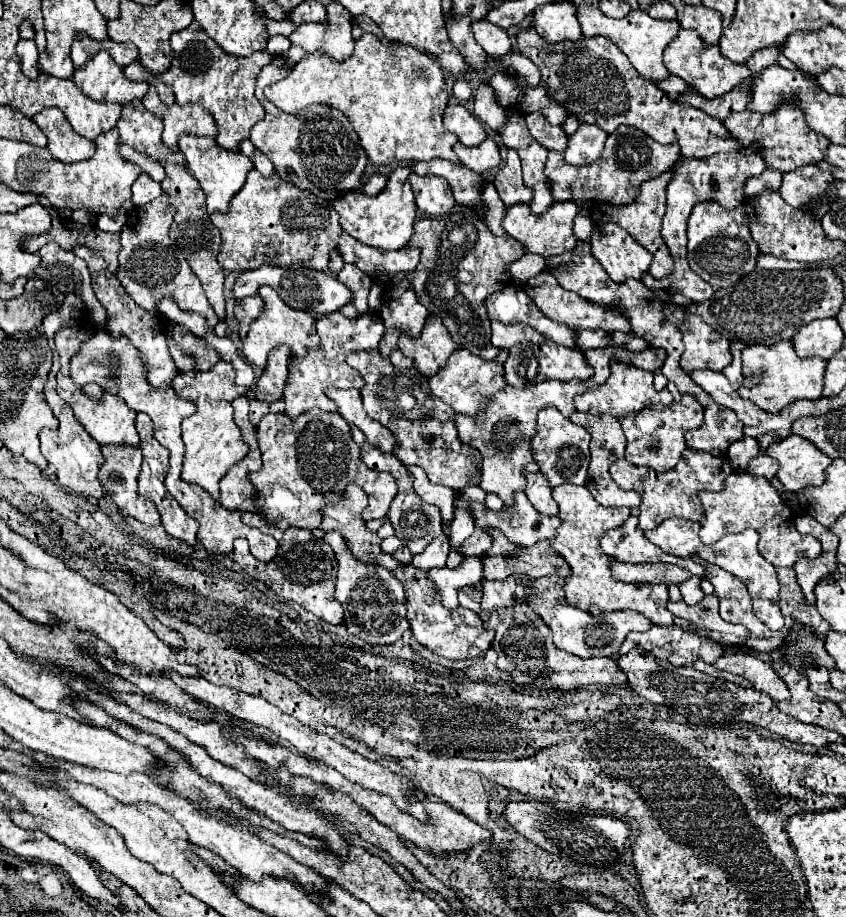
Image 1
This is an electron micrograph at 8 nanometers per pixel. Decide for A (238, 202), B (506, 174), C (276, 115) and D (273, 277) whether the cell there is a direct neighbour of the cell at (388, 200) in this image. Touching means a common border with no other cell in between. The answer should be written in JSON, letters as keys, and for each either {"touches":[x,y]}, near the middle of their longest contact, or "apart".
{"A":{"touches":[358,239]},"B":"apart","C":{"touches":[346,193]},"D":"apart"}

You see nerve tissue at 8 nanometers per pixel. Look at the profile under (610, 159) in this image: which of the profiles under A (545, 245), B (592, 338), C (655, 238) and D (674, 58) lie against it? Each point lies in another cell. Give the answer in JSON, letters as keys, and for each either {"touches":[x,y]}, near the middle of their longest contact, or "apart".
{"A":{"touches":[569,199]},"B":"apart","C":{"touches":[645,181]},"D":"apart"}

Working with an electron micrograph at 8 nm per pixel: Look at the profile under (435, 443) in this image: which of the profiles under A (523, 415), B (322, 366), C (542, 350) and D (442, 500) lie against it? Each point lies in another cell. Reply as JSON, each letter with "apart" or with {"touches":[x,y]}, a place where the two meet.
{"A":{"touches":[470,447]},"B":{"touches":[355,369]},"C":"apart","D":{"touches":[430,480]}}

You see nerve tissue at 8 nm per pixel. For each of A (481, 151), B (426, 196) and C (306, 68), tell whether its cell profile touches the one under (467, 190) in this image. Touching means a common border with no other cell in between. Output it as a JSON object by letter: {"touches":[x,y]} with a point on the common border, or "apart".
{"A":{"touches":[471,170]},"B":{"touches":[440,177]},"C":{"touches":[432,159]}}

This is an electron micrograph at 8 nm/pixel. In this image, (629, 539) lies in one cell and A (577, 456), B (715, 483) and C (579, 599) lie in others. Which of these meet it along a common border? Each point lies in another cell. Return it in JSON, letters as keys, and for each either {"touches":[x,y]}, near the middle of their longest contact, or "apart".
{"A":"apart","B":{"touches":[638,526]},"C":{"touches":[604,532]}}

